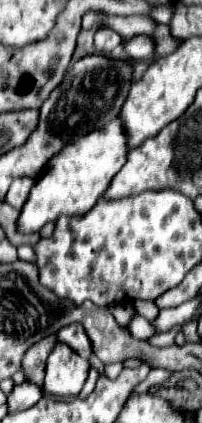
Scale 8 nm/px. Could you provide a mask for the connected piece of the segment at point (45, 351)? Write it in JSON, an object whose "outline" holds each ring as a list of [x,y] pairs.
{"outline":[[[55,334],[41,338],[39,342],[35,342],[23,358],[23,370],[29,378],[29,382],[35,382],[39,386],[43,386],[43,376],[45,376],[45,360],[49,356],[49,352],[53,350],[53,346],[57,344]]]}

